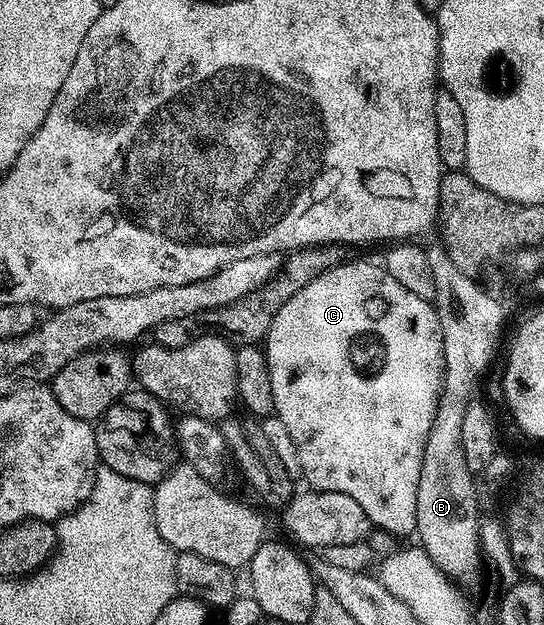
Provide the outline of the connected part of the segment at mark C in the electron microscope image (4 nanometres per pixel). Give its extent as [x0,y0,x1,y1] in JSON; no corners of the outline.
[265,260,443,538]

